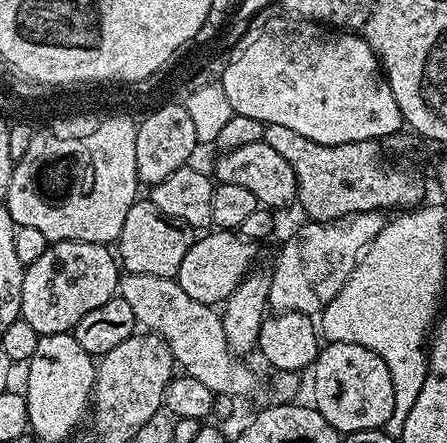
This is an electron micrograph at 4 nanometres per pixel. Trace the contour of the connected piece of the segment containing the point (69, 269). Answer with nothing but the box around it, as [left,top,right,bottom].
[20,242,122,335]

